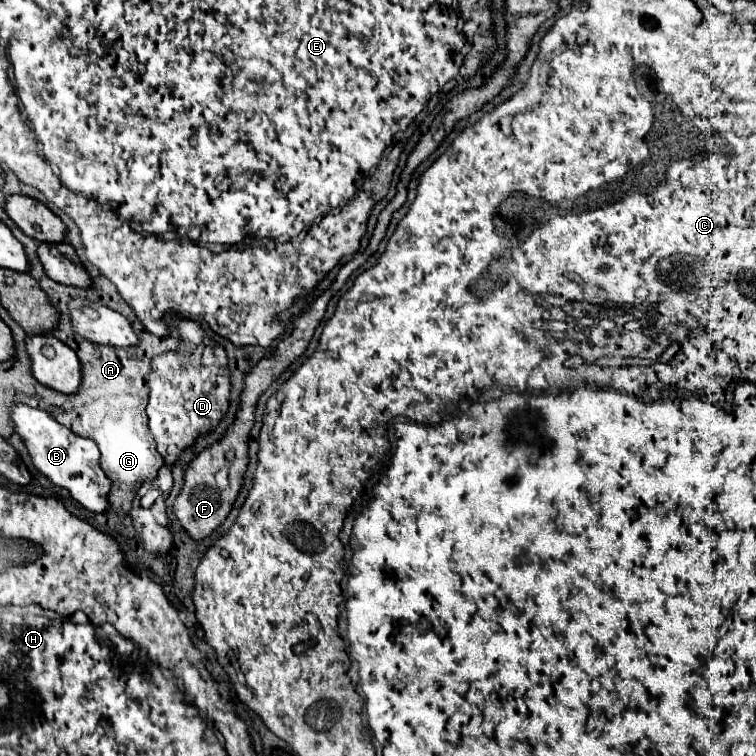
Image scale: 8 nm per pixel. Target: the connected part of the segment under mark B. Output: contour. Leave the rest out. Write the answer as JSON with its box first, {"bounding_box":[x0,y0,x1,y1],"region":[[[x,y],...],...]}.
{"bounding_box":[11,403,111,513],"region":[[[21,403],[13,407],[11,419],[17,427],[17,433],[23,437],[23,441],[29,449],[33,465],[49,481],[67,489],[73,495],[73,499],[77,499],[85,509],[89,509],[93,513],[105,513],[109,509],[107,495],[109,495],[111,483],[99,465],[99,449],[93,439],[79,437],[77,433],[73,433],[67,427],[63,427],[61,423],[57,423],[49,413],[31,409]]]}

